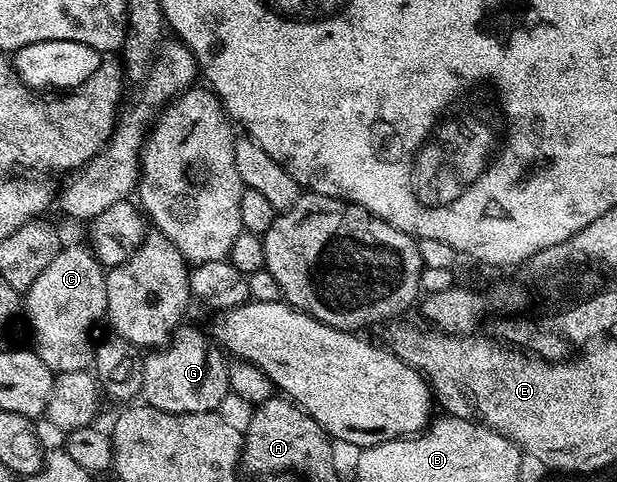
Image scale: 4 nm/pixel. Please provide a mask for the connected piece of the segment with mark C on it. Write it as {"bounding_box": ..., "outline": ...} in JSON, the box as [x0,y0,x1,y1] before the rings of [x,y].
{"bounding_box":[21,245,107,375],"outline":[[[64,245],[53,264],[25,292],[21,306],[25,314],[27,310],[35,355],[52,372],[61,375],[88,369],[97,347],[91,343],[91,329],[107,313],[107,270],[90,245]]]}

